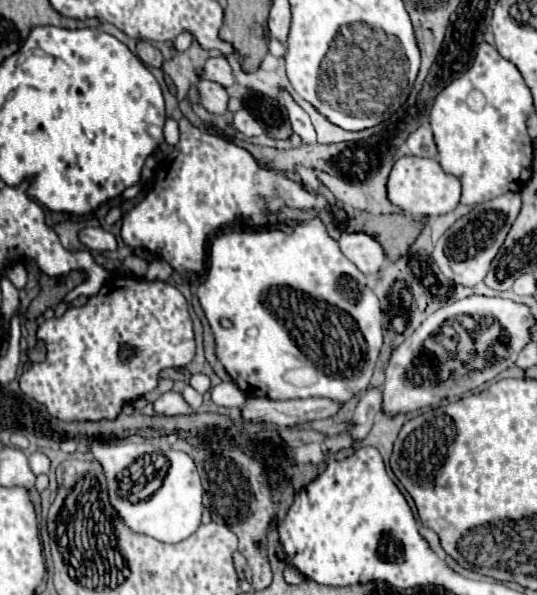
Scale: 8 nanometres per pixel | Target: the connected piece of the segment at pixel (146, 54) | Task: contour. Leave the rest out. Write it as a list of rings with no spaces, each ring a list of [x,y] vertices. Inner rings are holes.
[[[138,42],[138,50],[136,50],[136,54],[138,54],[138,58],[146,64],[146,66],[150,66],[150,68],[162,68],[162,54],[152,46],[152,44],[148,44],[148,42]]]

